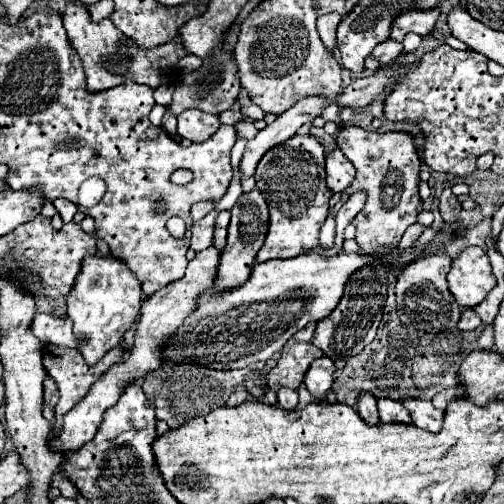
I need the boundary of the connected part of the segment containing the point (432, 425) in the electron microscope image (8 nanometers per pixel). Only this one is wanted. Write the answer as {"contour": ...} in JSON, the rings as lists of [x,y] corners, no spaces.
{"contour":[[[407,398],[403,400],[403,406],[409,410],[413,416],[413,424],[429,430],[429,432],[439,432],[443,424],[443,410],[437,410],[429,400],[421,398]]]}

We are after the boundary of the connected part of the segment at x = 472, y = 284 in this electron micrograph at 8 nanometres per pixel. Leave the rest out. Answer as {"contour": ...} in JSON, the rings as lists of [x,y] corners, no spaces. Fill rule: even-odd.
{"contour":[[[469,246],[455,260],[447,274],[449,290],[459,306],[477,306],[495,286],[489,258],[483,248]]]}

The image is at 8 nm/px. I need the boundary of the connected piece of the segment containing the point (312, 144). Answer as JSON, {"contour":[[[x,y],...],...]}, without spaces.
{"contour":[[[293,136],[291,140],[277,144],[267,152],[255,170],[259,192],[269,204],[269,232],[263,248],[257,254],[257,262],[275,258],[295,258],[307,252],[333,256],[343,250],[343,240],[335,240],[331,250],[319,248],[319,230],[329,214],[329,198],[333,192],[325,184],[325,152],[321,140],[315,136]]]}

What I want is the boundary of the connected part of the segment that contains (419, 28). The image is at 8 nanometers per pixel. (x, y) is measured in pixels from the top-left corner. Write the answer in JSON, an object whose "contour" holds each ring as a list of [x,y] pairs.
{"contour":[[[409,10],[409,12],[401,12],[391,28],[391,38],[401,42],[405,38],[407,32],[415,32],[419,36],[427,36],[429,32],[433,32],[437,18],[439,18],[439,10]]]}

